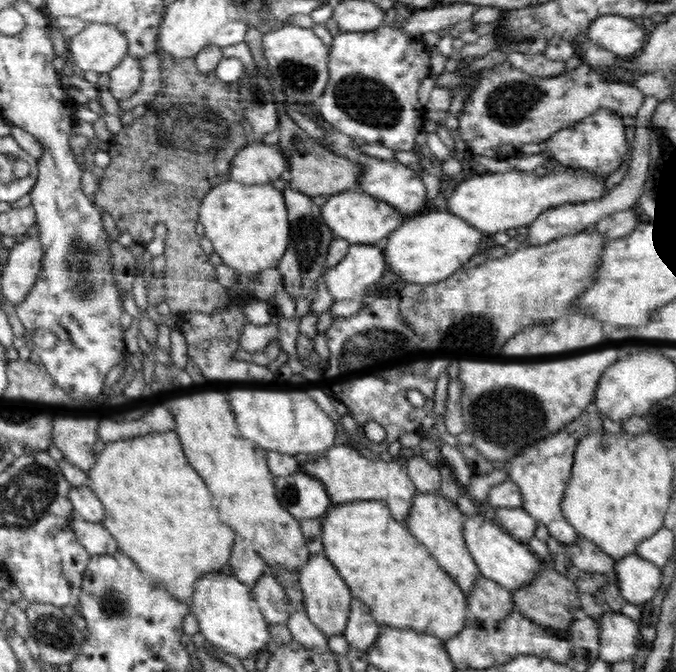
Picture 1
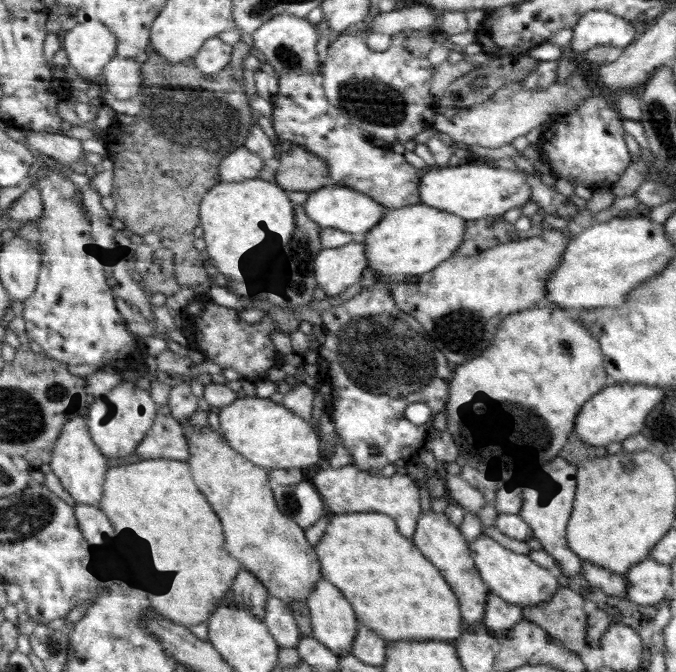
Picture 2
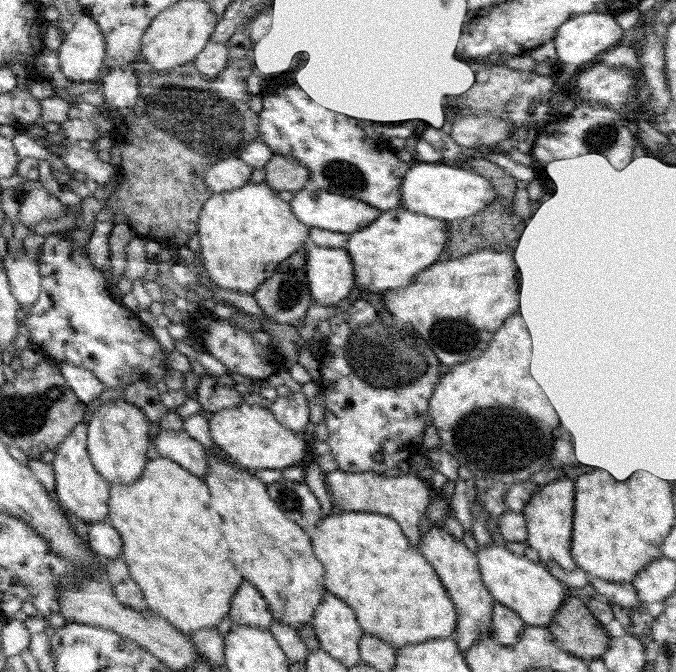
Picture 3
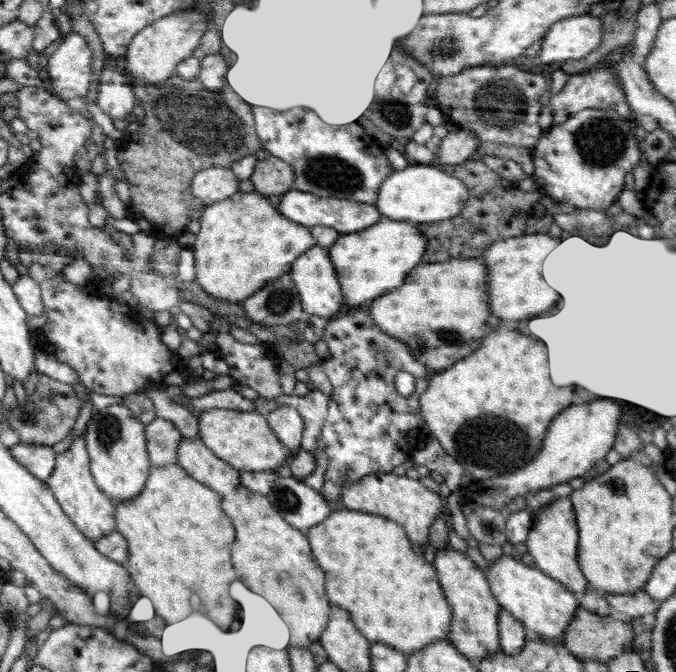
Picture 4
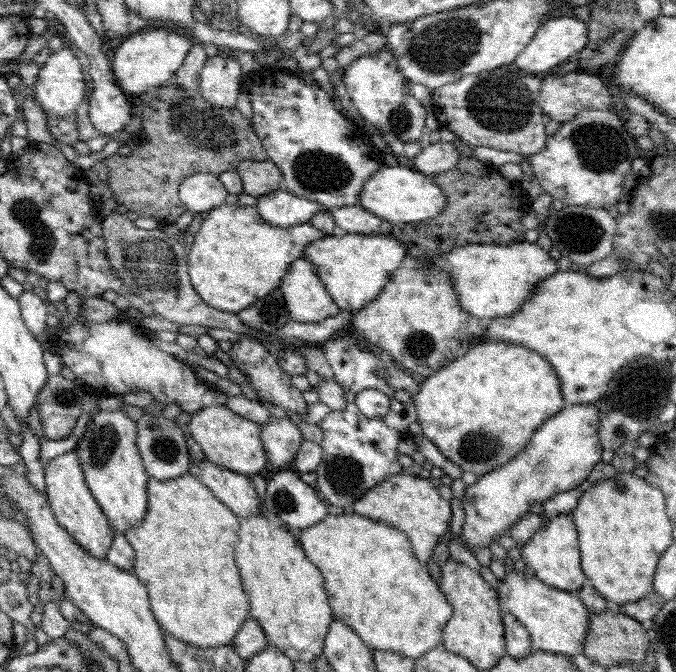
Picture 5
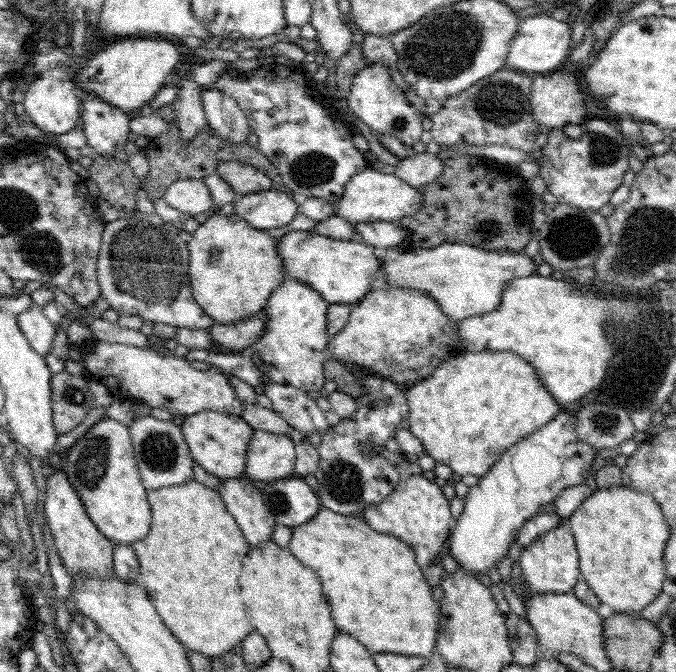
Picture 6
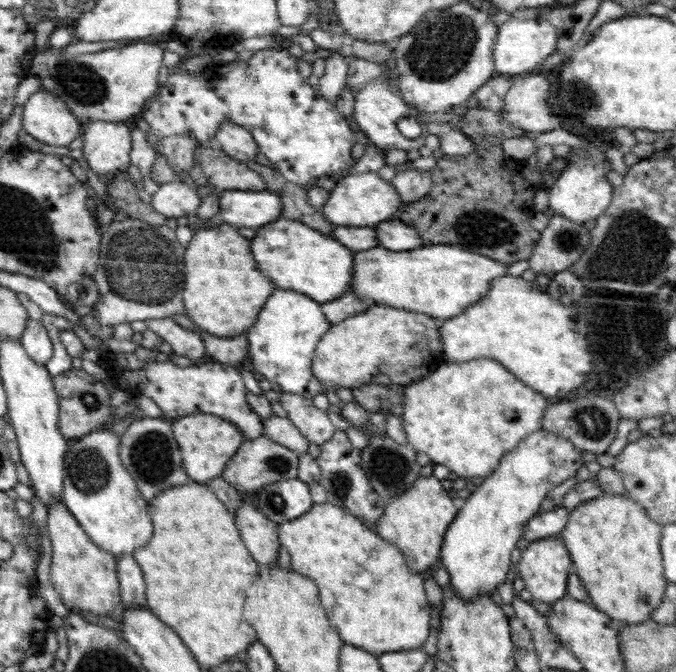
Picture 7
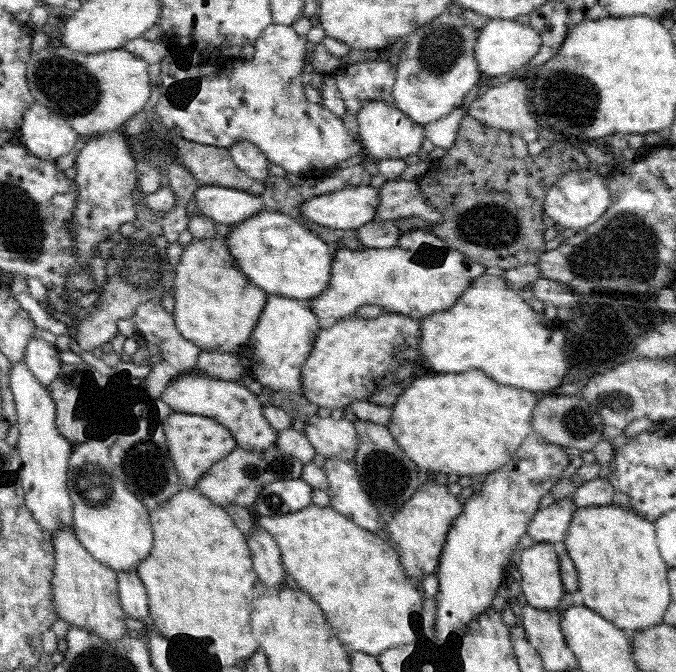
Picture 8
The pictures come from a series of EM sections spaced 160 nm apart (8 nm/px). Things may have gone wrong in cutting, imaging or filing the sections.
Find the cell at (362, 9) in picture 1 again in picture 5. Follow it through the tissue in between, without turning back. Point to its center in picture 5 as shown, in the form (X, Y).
(309, 5)

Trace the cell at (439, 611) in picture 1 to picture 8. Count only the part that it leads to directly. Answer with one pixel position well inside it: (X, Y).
(357, 578)

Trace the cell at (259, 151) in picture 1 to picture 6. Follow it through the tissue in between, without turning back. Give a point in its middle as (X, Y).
(193, 196)

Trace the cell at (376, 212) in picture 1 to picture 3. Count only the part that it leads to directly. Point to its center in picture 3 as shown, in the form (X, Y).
(326, 210)

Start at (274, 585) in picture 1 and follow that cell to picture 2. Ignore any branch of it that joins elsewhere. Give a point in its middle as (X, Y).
(278, 616)

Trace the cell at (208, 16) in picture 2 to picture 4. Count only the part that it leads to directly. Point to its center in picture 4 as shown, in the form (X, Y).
(153, 55)

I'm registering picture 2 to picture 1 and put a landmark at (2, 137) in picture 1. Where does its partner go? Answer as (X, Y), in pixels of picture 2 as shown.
(1, 129)

